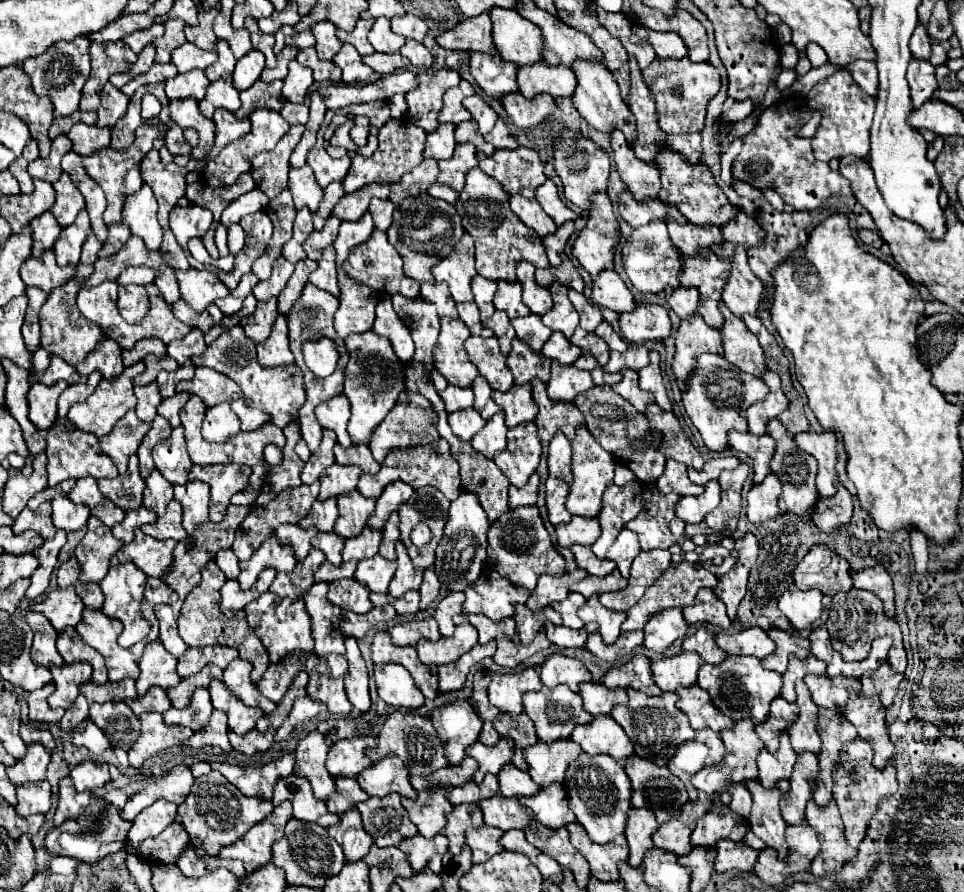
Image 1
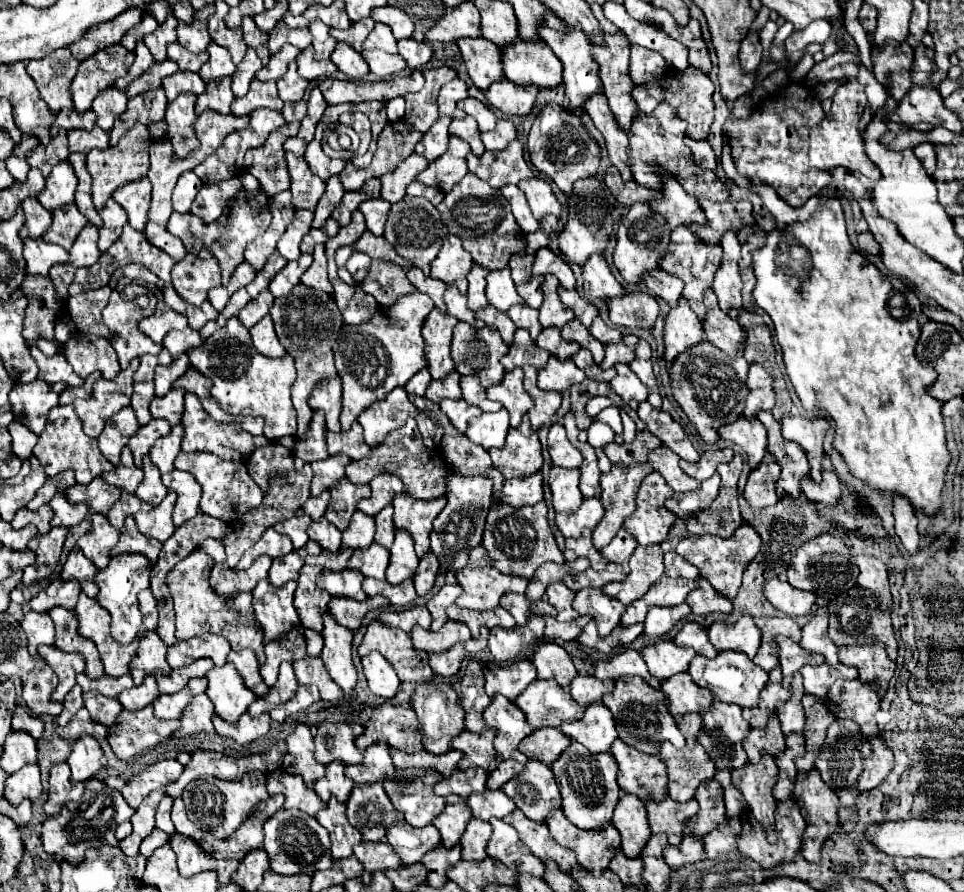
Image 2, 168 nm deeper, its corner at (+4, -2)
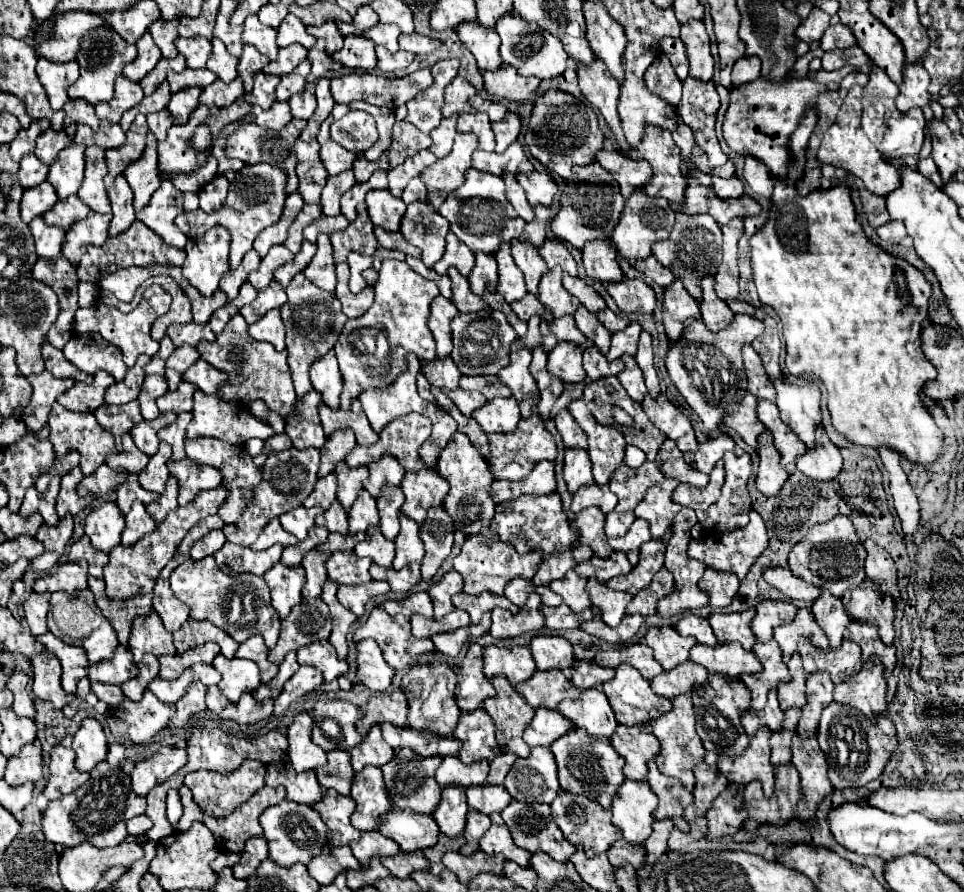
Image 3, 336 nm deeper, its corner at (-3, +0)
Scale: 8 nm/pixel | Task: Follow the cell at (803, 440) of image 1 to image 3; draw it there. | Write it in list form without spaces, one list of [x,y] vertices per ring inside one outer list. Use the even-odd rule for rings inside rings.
[[[787,379],[773,381],[777,389],[775,405],[779,407],[781,419],[797,433],[797,437],[807,445],[815,445],[815,425],[821,423],[819,397],[821,391],[813,381],[805,383],[789,383]]]

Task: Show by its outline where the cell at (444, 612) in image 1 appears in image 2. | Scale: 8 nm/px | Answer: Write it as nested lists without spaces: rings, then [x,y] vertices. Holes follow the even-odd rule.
[[[446,583],[428,603],[428,611],[432,613],[432,631],[440,631],[442,625],[448,621],[446,609],[462,595],[462,587],[458,583]]]

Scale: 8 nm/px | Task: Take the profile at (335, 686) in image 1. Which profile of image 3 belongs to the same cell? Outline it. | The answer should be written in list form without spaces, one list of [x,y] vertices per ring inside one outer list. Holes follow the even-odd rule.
[[[317,641],[307,647],[301,647],[297,651],[297,661],[299,665],[313,665],[321,669],[325,681],[333,681],[349,669],[347,661],[337,657],[337,651],[333,649],[333,645],[329,645],[329,641]]]

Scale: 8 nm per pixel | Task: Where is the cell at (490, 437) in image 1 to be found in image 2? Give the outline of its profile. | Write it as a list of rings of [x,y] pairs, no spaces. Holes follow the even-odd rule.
[[[500,409],[498,413],[482,413],[480,417],[472,419],[466,437],[472,443],[482,445],[484,449],[492,449],[492,447],[502,447],[508,429],[510,429],[508,411]]]

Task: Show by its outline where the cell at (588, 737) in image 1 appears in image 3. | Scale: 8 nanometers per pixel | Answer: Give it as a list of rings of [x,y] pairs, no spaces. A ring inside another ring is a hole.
[[[597,687],[581,691],[579,699],[565,699],[557,705],[557,711],[565,715],[575,727],[583,727],[589,735],[611,737],[617,727],[613,709],[603,691]]]

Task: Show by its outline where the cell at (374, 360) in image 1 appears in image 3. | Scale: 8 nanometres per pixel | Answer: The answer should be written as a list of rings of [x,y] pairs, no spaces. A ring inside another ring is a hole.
[[[383,261],[379,281],[375,283],[375,301],[365,315],[349,319],[335,343],[335,355],[343,377],[341,409],[351,407],[351,399],[359,397],[361,389],[385,387],[405,371],[405,355],[413,351],[421,361],[435,359],[435,341],[427,329],[429,305],[439,295],[433,281],[417,275],[405,261]]]

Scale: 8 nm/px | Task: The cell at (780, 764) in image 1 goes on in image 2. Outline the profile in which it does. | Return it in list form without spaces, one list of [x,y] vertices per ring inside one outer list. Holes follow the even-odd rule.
[[[776,715],[770,717],[766,731],[752,729],[744,743],[744,751],[748,753],[750,763],[758,763],[762,759],[762,755],[778,757],[784,749],[786,749],[786,737],[780,731],[780,723],[778,723]]]

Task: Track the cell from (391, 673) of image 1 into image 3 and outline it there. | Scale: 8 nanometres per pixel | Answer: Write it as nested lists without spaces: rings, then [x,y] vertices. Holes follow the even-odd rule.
[[[373,639],[357,643],[357,679],[371,691],[385,691],[391,685],[393,669],[385,663],[379,645]]]

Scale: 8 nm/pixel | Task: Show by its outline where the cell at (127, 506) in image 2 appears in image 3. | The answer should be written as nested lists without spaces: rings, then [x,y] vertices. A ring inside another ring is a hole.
[[[129,477],[117,489],[117,505],[121,507],[123,513],[127,513],[131,509],[133,501],[143,501],[147,505],[149,501],[157,501],[157,497],[159,497],[157,493],[149,493],[147,489],[143,489],[135,477]]]

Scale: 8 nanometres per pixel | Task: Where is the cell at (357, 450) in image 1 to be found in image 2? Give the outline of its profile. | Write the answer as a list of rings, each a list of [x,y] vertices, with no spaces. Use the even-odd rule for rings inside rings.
[[[354,423],[350,431],[342,433],[326,433],[326,443],[328,443],[328,453],[330,455],[340,455],[346,453],[350,459],[360,461],[366,455],[370,455],[370,447],[366,447],[362,439],[362,427],[360,423]]]

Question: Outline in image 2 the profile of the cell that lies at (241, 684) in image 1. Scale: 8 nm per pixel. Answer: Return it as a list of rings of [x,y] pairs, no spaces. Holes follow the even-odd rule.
[[[232,651],[228,655],[228,661],[236,667],[238,675],[244,679],[244,685],[254,691],[256,697],[264,697],[268,693],[268,687],[262,683],[262,677],[258,673],[256,655],[252,651]]]

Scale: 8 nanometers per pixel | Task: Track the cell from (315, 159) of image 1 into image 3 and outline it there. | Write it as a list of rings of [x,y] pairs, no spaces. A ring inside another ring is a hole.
[[[335,105],[333,113],[321,123],[321,129],[319,129],[319,135],[317,135],[317,141],[321,145],[321,159],[323,159],[329,175],[337,175],[341,171],[351,170],[353,162],[357,158],[356,153],[343,149],[329,135],[329,125],[335,119],[341,119],[343,113],[349,113],[349,105]]]

